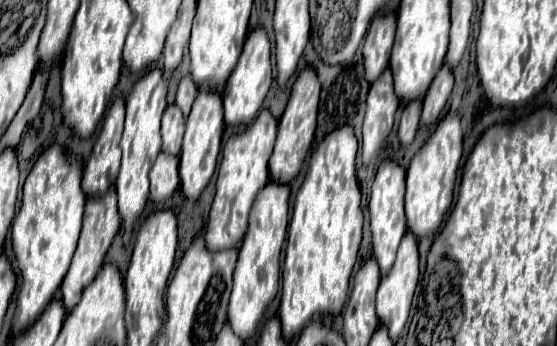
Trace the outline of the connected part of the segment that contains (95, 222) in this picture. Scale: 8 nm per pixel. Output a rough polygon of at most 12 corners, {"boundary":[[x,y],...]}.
{"boundary":[[117,195],[85,203],[81,237],[61,285],[65,309],[101,269],[121,227]]}

